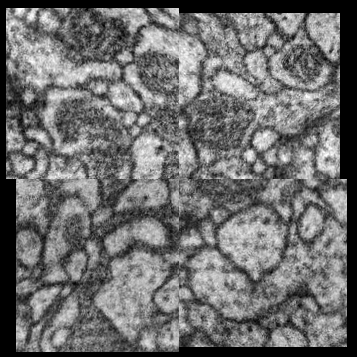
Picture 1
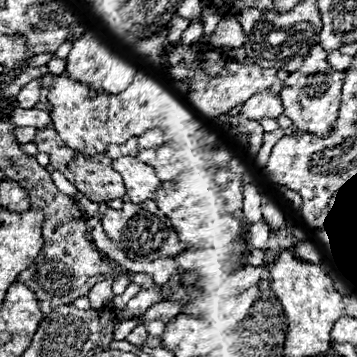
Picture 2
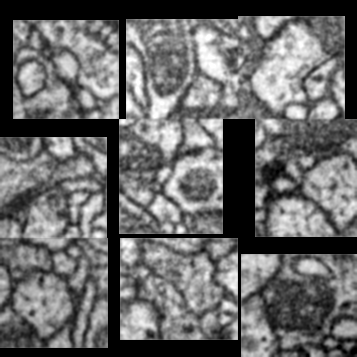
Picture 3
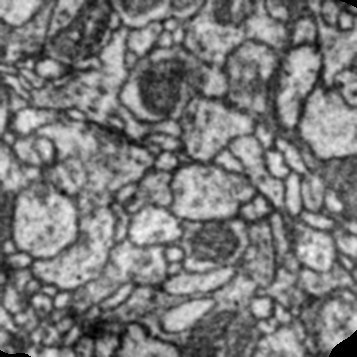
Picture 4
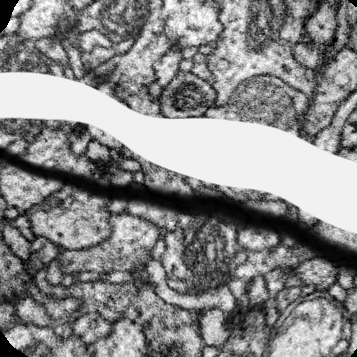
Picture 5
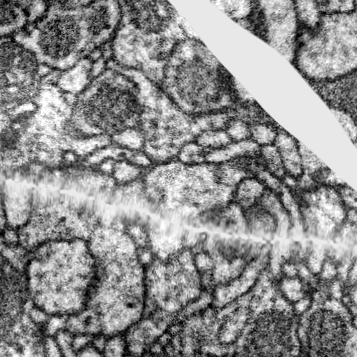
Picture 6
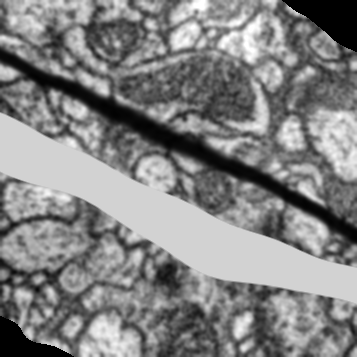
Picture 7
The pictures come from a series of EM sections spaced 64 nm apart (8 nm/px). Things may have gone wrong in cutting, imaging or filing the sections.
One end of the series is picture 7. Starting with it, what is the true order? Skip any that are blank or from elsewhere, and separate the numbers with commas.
7, 3, 1, 4, 6, 2, 5

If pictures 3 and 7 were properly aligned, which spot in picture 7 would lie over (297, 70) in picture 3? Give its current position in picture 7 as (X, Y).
(354, 138)

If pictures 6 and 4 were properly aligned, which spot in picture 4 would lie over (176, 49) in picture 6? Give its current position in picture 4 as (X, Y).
(241, 48)

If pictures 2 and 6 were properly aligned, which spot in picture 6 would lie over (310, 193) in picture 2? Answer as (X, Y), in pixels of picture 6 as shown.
(186, 33)

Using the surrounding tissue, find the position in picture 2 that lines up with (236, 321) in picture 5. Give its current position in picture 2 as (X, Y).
(110, 302)

